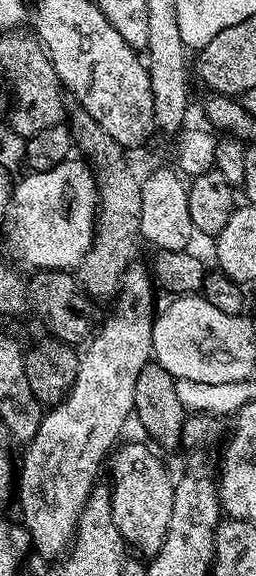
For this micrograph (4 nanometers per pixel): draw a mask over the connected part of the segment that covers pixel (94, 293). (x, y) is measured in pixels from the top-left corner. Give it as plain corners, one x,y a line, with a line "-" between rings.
77,106
74,109
67,123
73,133
76,151
91,161
99,177
99,203
93,241
87,254
77,265
75,275
77,283
94,301
112,301
121,291
121,280
125,277
125,271
131,267
132,260
129,259
136,254
137,242
142,239
140,232
143,210
143,201
140,198
142,181
129,169
129,164
125,161
126,149
122,148
119,142
115,142
115,138
111,138
111,134
107,134
107,130
103,130
103,126
99,126
99,122
95,122
95,118
91,118
91,114
87,114
85,108

